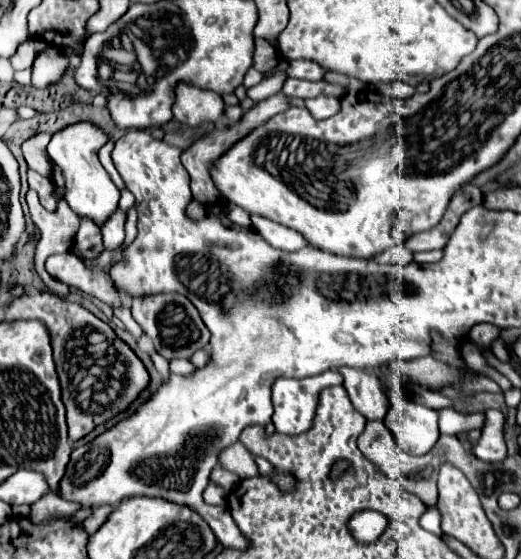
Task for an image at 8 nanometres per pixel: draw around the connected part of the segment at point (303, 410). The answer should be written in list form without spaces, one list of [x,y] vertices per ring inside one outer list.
[[[326,371],[320,375],[304,377],[304,379],[278,379],[272,387],[272,403],[274,403],[274,415],[272,423],[278,433],[284,435],[300,435],[312,427],[316,405],[318,405],[318,393],[324,387],[330,385],[342,385],[342,375],[338,371]]]

